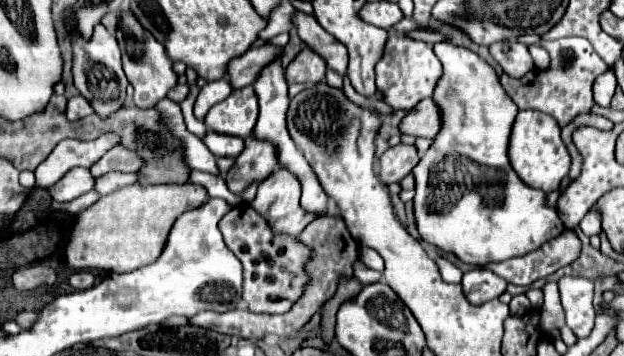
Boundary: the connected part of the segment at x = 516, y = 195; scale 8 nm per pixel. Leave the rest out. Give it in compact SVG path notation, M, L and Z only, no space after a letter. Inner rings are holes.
M437 42L433 50L443 66L443 74L439 76L439 84L435 84L433 96L433 102L439 106L439 110L443 110L443 130L433 138L433 144L421 156L419 166L411 170L415 178L413 216L417 232L421 240L447 254L455 254L461 262L473 266L529 254L547 240L563 234L565 226L557 216L557 210L545 206L545 192L523 184L509 164L509 132L519 110L501 88L495 70L475 52L445 42Z

